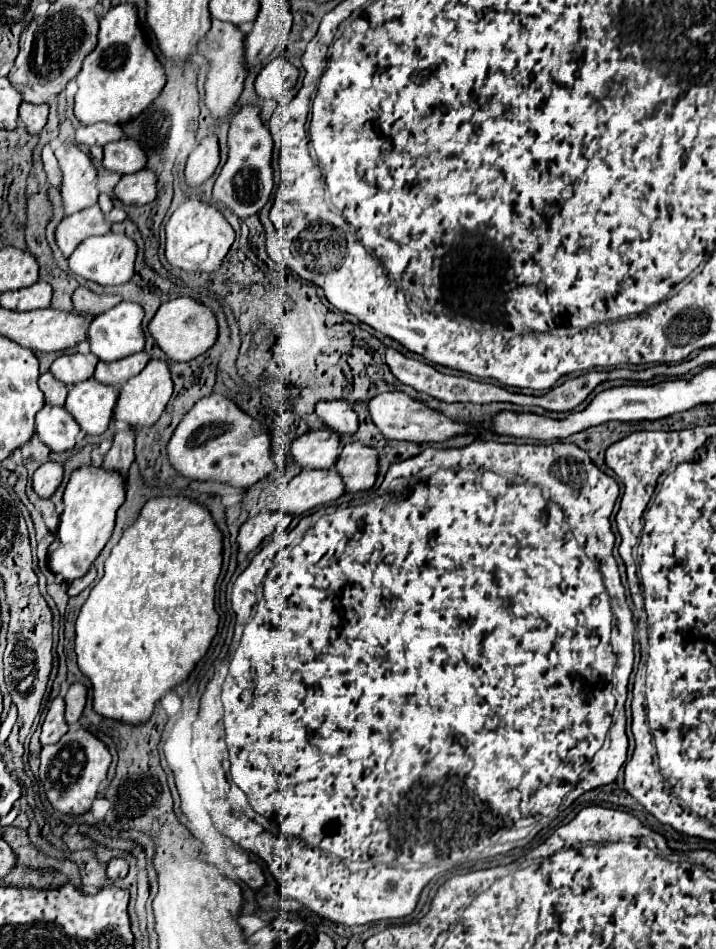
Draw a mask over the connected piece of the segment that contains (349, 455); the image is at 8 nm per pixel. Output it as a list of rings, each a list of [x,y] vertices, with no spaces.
[[[348,443],[338,457],[336,469],[346,483],[346,491],[366,491],[378,477],[378,451],[362,443]]]

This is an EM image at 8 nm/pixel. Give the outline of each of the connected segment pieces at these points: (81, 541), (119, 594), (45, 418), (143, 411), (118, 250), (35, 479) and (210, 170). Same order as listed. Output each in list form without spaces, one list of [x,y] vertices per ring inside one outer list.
[[[86,465],[70,475],[64,491],[64,513],[60,515],[60,527],[56,533],[56,541],[50,545],[50,569],[54,571],[54,575],[70,583],[76,577],[88,573],[114,531],[116,511],[120,509],[124,499],[126,477],[118,471]]]
[[[152,497],[150,501],[146,501],[146,505],[142,507],[138,519],[124,531],[122,539],[118,541],[118,545],[112,549],[110,557],[106,559],[106,573],[100,579],[100,583],[96,587],[92,587],[90,597],[86,599],[86,603],[80,609],[78,621],[76,621],[76,657],[78,657],[78,667],[80,671],[92,681],[94,685],[94,711],[116,719],[116,721],[126,721],[126,723],[140,723],[146,721],[152,711],[156,701],[170,691],[174,685],[182,683],[188,673],[192,671],[192,667],[196,665],[196,661],[208,651],[216,631],[218,631],[218,613],[214,609],[214,593],[216,593],[216,581],[222,569],[222,531],[216,527],[210,511],[196,503],[194,499],[188,497]]]
[[[44,405],[36,415],[36,433],[52,451],[60,453],[76,445],[80,427],[64,407]]]
[[[162,359],[150,361],[138,375],[130,377],[124,383],[124,387],[120,389],[114,419],[124,421],[124,423],[128,423],[128,425],[132,425],[136,429],[150,427],[162,415],[170,395],[172,395],[172,377],[170,377],[170,369],[168,369],[168,361],[162,361]]]
[[[108,233],[108,235],[100,235],[100,237],[88,237],[86,241],[82,241],[68,261],[70,261],[72,273],[76,273],[88,281],[94,281],[100,285],[122,285],[134,277],[136,251],[138,251],[138,247],[130,237],[118,235],[118,233]]]
[[[46,461],[42,463],[34,475],[32,475],[32,487],[40,497],[52,497],[58,485],[62,483],[64,475],[64,465],[56,461]]]
[[[208,135],[204,137],[196,149],[190,153],[188,157],[188,165],[186,165],[186,183],[188,185],[200,185],[206,179],[210,179],[216,171],[220,163],[220,147],[218,147],[218,137],[216,135]]]

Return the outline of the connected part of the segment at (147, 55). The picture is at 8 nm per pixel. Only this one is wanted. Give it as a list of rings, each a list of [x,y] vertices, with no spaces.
[[[116,5],[100,21],[98,45],[84,59],[76,83],[78,93],[74,115],[82,125],[94,125],[98,121],[116,125],[126,123],[140,115],[160,95],[166,83],[166,73],[138,25],[138,9],[134,5]]]

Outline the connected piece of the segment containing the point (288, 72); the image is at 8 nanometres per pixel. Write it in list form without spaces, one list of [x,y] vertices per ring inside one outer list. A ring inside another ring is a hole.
[[[284,57],[270,61],[256,77],[256,93],[262,99],[278,99],[282,95],[292,95],[298,81],[298,69]]]

